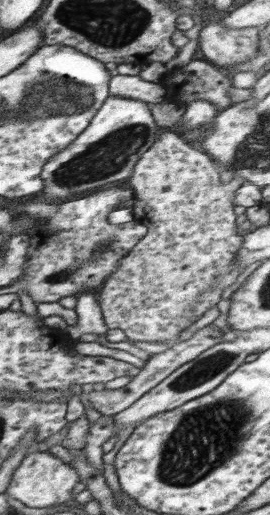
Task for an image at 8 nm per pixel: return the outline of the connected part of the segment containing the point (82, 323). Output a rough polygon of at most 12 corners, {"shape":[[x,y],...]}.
{"shape":[[98,289],[76,296],[75,325],[65,329],[77,342],[81,335],[108,330],[98,302]]}

